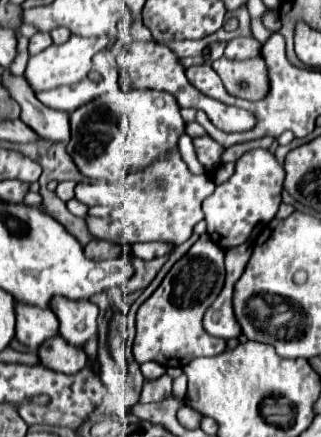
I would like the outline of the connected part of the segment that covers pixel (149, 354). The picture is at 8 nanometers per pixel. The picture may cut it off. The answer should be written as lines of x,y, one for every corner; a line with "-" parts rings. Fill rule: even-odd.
202,235
170,269
152,297
140,305
136,315
134,359
140,365
156,361
164,367
184,367
196,357
212,357
222,353
226,349
226,341
212,337
202,329
202,315
222,291
224,277
224,251
214,245
208,235

